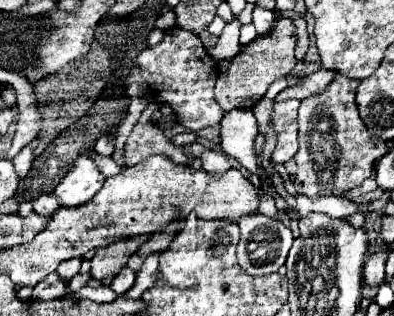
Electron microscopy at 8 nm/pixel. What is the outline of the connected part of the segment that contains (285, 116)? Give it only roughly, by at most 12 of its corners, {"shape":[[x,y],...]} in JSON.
{"shape":[[298,99],[274,103],[274,163],[298,151]]}

